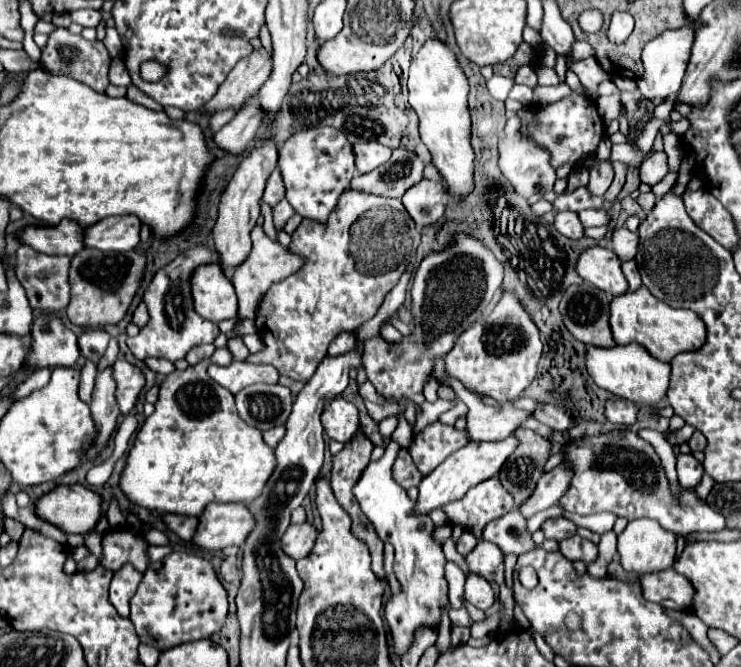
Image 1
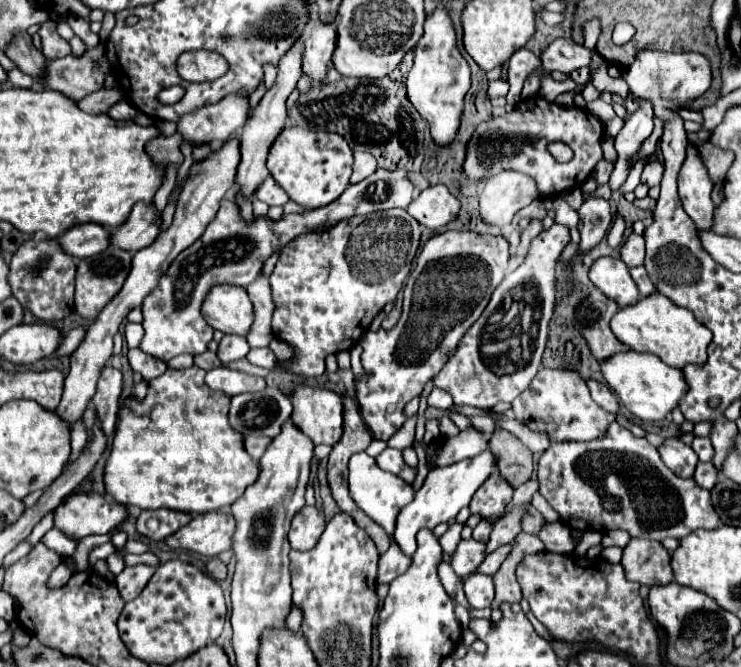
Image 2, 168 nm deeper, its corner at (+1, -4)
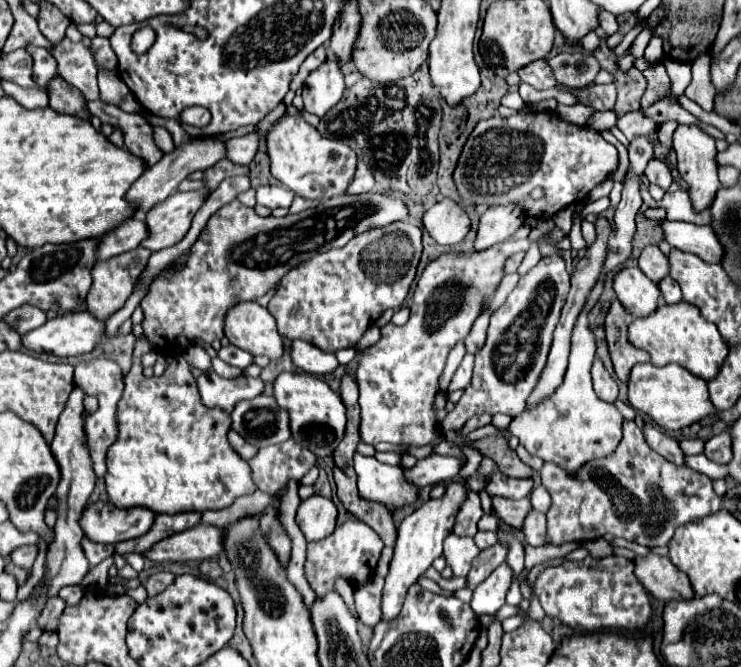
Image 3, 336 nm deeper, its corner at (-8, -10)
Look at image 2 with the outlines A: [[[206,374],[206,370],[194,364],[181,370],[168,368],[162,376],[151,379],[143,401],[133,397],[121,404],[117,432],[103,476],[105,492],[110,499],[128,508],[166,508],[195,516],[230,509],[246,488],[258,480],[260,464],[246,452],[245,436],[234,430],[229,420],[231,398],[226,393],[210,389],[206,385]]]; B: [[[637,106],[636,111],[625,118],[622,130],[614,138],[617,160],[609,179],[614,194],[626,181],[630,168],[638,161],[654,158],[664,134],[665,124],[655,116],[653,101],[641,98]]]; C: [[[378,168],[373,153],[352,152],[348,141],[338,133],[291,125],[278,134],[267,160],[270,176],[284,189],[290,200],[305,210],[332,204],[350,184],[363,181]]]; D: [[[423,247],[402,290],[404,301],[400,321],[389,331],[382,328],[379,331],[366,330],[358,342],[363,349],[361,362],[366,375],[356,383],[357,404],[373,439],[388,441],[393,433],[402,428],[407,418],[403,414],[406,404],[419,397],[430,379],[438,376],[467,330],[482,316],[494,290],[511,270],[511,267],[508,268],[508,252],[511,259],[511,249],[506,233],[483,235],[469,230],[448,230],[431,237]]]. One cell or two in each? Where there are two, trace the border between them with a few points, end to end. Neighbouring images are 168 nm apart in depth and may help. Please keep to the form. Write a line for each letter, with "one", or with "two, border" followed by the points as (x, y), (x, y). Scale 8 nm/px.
A: one
B: two, border (654, 115), (651, 132), (632, 156), (630, 167)
C: two, border (353, 152), (352, 172), (349, 176), (350, 183)
D: one

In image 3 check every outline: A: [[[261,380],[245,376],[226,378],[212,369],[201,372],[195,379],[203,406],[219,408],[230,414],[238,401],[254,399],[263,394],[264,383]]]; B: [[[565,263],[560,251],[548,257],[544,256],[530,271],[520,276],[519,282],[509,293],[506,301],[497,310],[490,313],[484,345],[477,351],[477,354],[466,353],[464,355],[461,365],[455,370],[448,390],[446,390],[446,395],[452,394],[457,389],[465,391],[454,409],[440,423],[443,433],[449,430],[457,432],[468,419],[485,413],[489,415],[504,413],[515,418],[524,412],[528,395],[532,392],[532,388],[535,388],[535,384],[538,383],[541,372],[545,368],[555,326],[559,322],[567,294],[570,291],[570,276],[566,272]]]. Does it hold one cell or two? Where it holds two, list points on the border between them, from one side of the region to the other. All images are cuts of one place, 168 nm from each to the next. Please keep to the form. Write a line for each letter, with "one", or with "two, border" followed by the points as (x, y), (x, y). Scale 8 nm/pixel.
A: one
B: two, border (474, 354), (471, 380), (463, 388)

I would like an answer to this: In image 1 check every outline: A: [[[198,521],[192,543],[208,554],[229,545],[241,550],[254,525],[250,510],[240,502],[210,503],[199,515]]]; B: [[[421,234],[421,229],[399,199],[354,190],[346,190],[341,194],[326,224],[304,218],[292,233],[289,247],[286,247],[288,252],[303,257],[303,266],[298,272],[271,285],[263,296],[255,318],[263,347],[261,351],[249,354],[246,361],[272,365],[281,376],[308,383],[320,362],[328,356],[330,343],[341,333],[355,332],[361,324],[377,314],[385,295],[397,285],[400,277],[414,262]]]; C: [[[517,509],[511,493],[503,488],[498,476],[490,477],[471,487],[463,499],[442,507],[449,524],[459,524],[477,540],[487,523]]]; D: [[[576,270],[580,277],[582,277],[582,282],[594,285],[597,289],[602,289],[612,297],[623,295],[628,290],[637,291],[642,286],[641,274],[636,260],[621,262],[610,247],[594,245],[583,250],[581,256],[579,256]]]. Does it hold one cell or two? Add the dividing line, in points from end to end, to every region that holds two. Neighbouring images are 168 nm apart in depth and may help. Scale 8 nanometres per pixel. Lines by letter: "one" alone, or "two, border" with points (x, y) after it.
A: one
B: one
C: one
D: two, border (622, 262), (622, 273), (629, 289)

